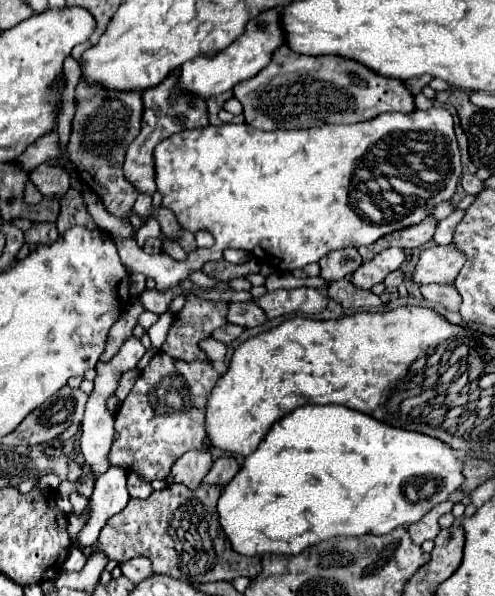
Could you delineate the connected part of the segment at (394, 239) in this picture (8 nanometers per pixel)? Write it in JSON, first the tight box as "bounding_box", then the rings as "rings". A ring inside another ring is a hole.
{"bounding_box":[358,216,436,262],"rings":[[[428,216],[428,218],[424,218],[420,224],[416,224],[416,226],[408,226],[408,228],[404,228],[404,230],[392,232],[392,234],[384,236],[384,238],[372,242],[370,246],[362,246],[362,248],[358,248],[358,250],[360,250],[362,258],[364,258],[364,262],[368,262],[368,260],[374,258],[376,254],[380,254],[382,250],[392,248],[392,246],[396,246],[396,248],[400,248],[400,250],[418,248],[418,246],[422,246],[422,244],[426,244],[426,242],[432,240],[434,230],[436,230],[436,220],[434,220],[432,216]]]}

